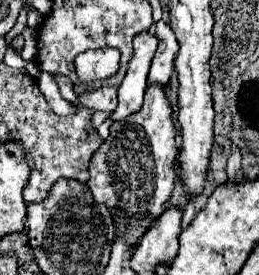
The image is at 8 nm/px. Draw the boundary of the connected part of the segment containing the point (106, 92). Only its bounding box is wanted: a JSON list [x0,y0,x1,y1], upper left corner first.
[79,86,117,112]

